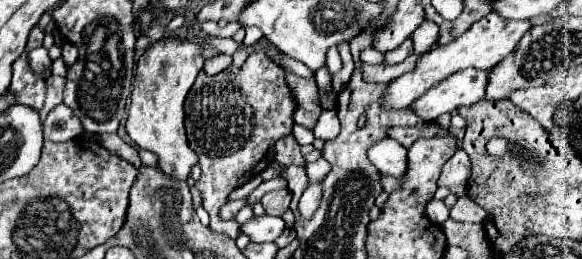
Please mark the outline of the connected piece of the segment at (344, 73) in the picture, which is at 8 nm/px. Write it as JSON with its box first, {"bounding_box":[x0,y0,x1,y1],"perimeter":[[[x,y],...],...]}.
{"bounding_box":[332,42,355,92],"perimeter":[[[344,42],[338,46],[338,51],[343,62],[343,68],[332,76],[334,92],[341,92],[347,85],[355,68],[353,57],[350,52],[349,43]]]}

